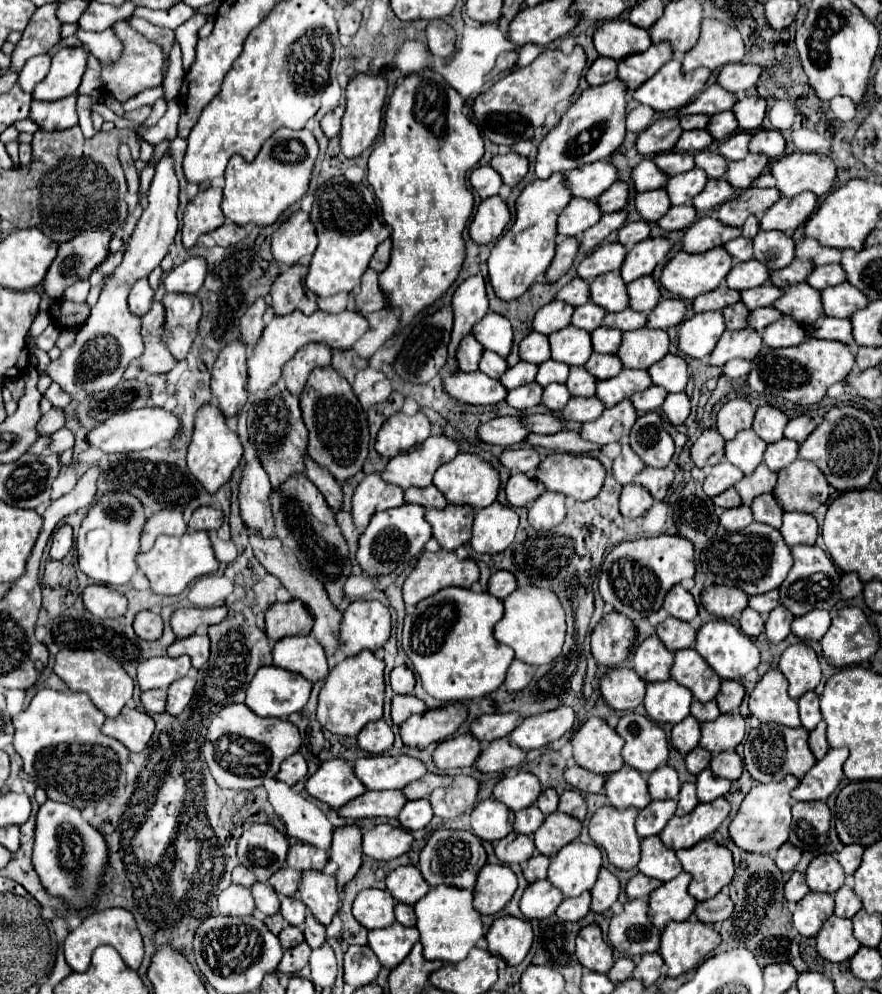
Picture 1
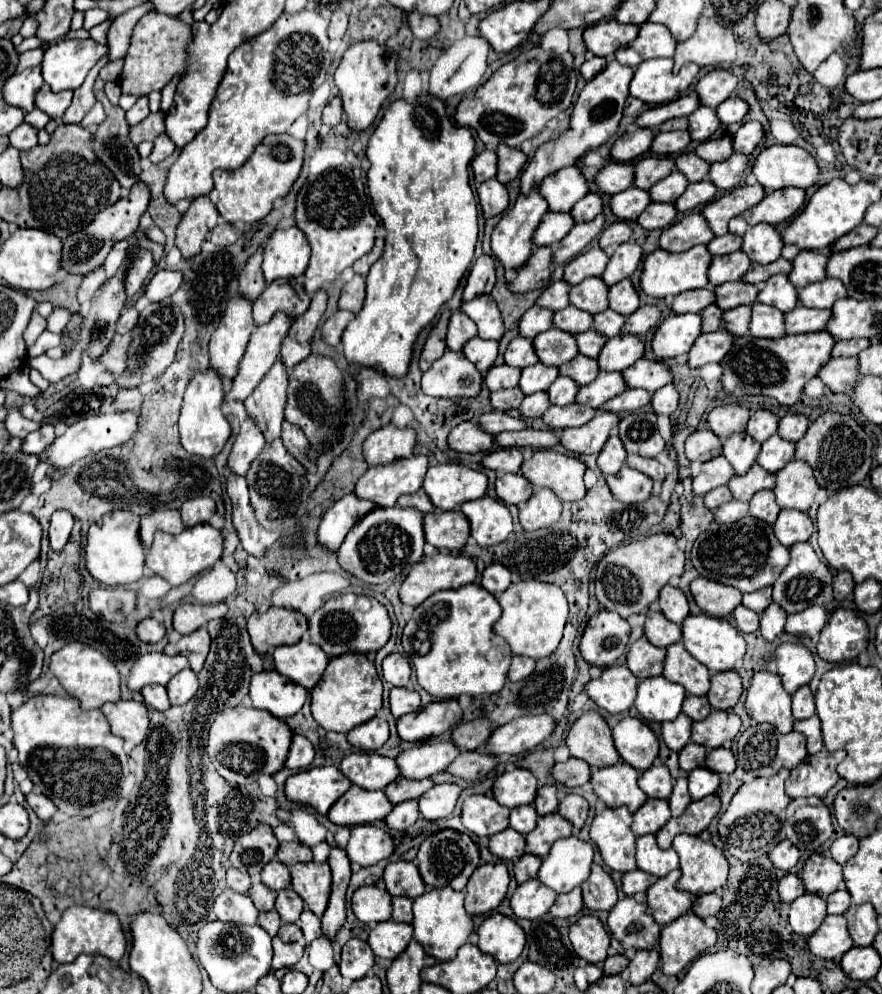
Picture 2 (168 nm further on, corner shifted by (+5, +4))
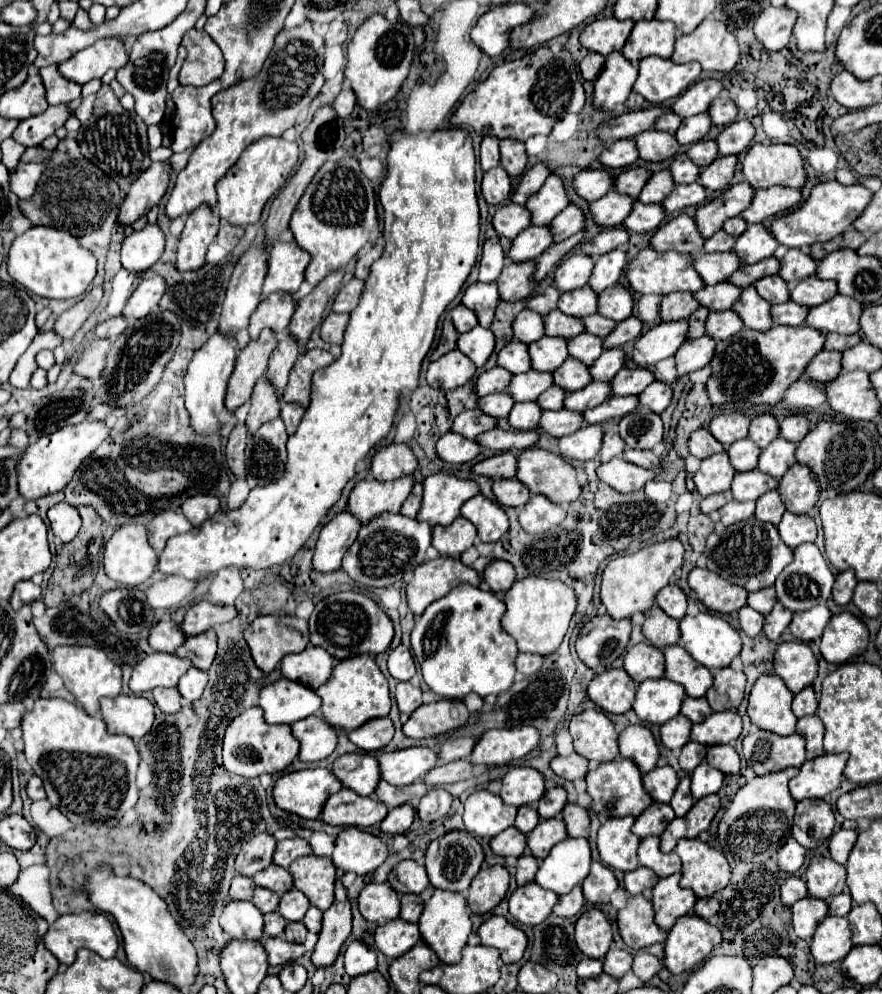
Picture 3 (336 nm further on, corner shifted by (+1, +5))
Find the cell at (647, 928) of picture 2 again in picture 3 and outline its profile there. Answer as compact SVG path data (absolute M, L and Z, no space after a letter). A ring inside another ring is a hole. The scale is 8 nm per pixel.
M641 894L631 896L625 908L619 910L617 926L619 926L623 942L629 948L639 950L639 948L663 942L667 938L667 932L653 922L653 916L655 912L651 902L645 900Z

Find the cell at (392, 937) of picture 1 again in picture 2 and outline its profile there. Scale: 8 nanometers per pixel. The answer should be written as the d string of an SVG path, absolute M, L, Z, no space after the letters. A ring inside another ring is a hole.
M393 919L377 923L369 931L369 945L375 953L375 957L383 959L395 959L411 941L413 937L413 927L407 923L397 923Z

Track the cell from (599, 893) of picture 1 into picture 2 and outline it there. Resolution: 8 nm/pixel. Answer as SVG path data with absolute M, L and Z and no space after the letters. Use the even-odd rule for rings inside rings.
M601 865L591 867L591 875L581 883L581 889L583 903L591 911L609 911L617 903L617 887Z

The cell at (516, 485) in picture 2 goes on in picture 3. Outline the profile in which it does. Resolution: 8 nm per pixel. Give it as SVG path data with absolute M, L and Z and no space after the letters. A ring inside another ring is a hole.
M497 478L493 482L493 494L497 504L501 506L523 506L529 500L529 490L525 488L525 484L521 484L517 478L505 480L505 478Z

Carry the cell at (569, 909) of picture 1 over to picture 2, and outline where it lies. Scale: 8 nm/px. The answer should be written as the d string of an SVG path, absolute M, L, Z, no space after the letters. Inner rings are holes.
M577 887L577 889L573 889L573 891L565 893L565 895L557 895L557 899L555 899L549 913L553 917L567 919L567 917L577 915L581 909L583 909L583 899L581 899L581 889Z

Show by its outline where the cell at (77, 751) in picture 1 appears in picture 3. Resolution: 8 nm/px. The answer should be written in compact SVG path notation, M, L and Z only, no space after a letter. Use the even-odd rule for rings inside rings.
M39 698L33 710L23 716L21 728L25 742L25 758L33 766L35 774L43 780L47 800L55 808L59 808L75 826L97 824L113 828L121 822L123 814L137 804L135 772L139 764L139 752L129 736L109 734L103 720L89 716L77 704L71 704L61 698Z

